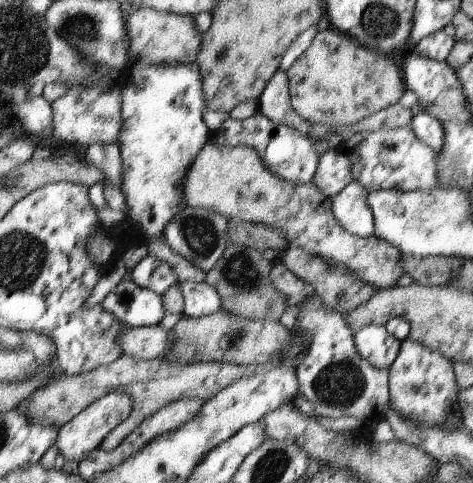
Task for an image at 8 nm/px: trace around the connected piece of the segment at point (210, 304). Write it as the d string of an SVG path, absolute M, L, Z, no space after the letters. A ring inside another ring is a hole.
M205 280L202 282L184 281L179 283L184 301L183 314L187 317L199 319L222 310L222 300L218 290Z

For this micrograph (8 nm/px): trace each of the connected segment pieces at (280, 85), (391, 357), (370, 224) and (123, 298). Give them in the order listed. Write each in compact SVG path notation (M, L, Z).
M279 68L268 81L264 92L257 100L260 113L278 124L288 125L309 137L312 124L302 123L299 114L292 108L289 93L289 78L287 71Z
M366 325L354 338L360 356L379 369L390 371L402 348L402 342L392 336L385 325Z
M353 180L332 197L332 212L349 235L370 238L375 234L373 212L367 204L368 193L363 185Z
M130 277L123 279L107 294L101 307L114 313L124 326L130 327L158 325L166 315L162 297L138 286Z

